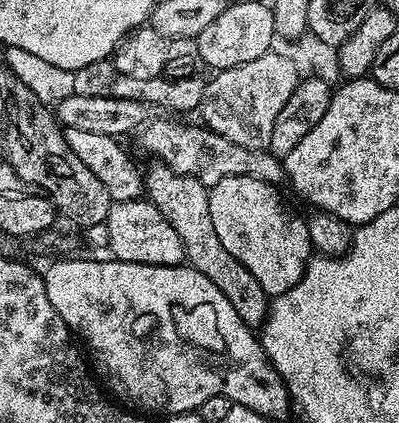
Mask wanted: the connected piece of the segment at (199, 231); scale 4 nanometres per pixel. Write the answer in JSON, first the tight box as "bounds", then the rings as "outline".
{"bounds":[144,163,272,327],"outline":[[[154,163],[151,166],[151,169],[147,168],[144,173],[145,196],[157,207],[160,215],[164,215],[168,223],[172,223],[176,235],[180,235],[180,243],[184,243],[186,261],[193,269],[212,279],[212,283],[216,283],[220,291],[224,291],[224,299],[232,303],[232,308],[235,309],[236,315],[240,315],[244,324],[251,327],[261,326],[267,320],[266,312],[272,304],[271,298],[264,291],[264,287],[256,283],[252,271],[248,271],[248,267],[244,267],[244,263],[240,263],[236,255],[230,254],[216,236],[208,186],[200,183],[200,179],[192,179],[188,175],[172,171],[172,167],[167,165]]]}

